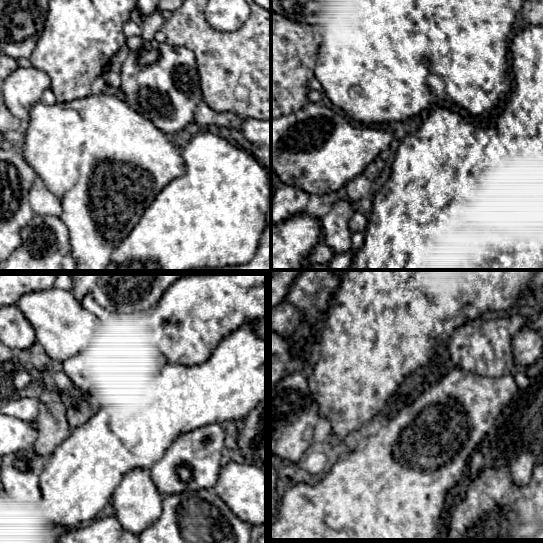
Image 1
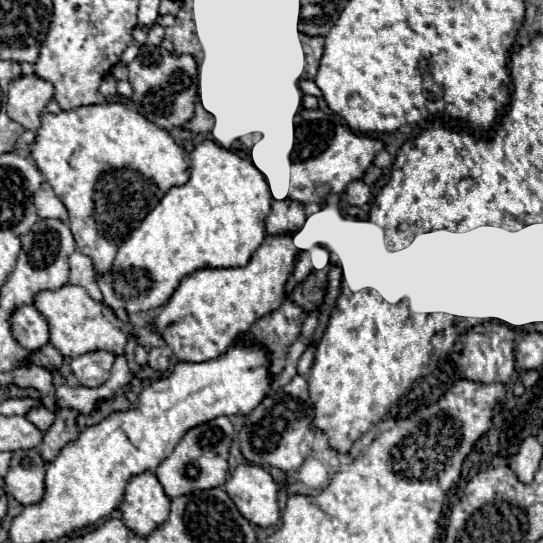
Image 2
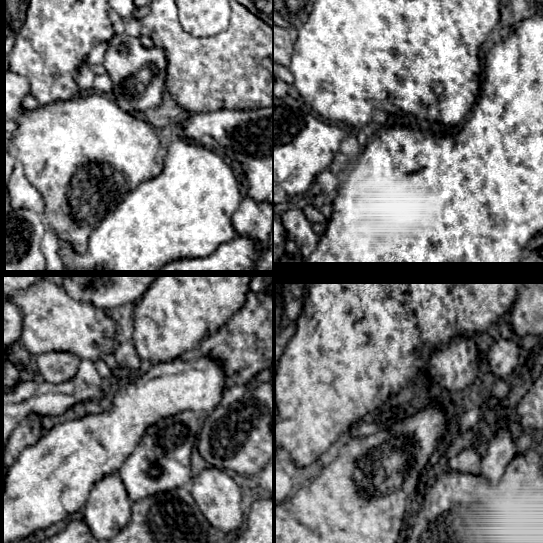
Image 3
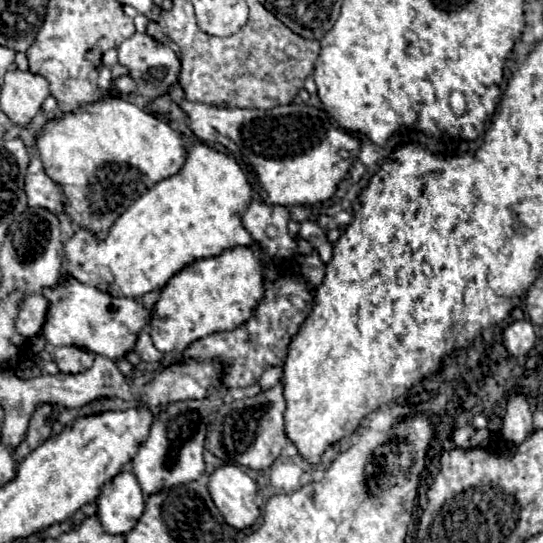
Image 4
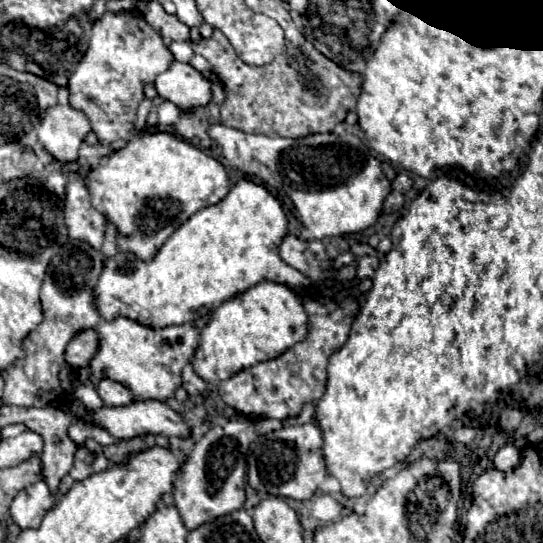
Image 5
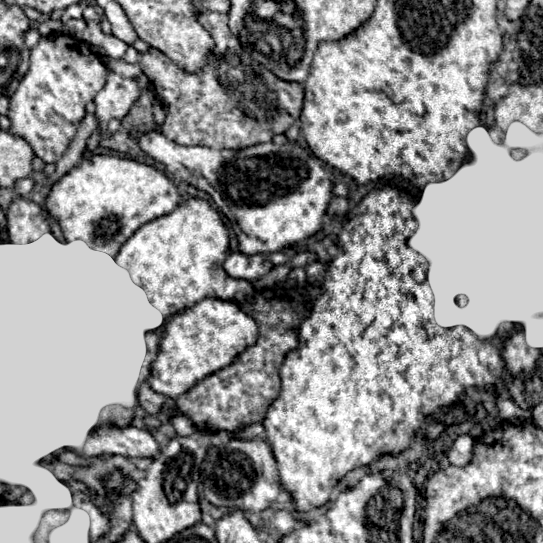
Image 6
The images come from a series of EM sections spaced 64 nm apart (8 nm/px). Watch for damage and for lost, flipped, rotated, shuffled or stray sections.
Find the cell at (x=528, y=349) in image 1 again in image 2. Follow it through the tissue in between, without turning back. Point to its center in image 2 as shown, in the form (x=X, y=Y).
(x=532, y=350)

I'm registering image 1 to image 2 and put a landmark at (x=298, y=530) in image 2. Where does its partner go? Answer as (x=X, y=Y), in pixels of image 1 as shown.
(x=297, y=525)

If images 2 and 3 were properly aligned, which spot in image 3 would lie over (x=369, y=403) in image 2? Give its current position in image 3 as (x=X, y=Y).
(x=336, y=410)

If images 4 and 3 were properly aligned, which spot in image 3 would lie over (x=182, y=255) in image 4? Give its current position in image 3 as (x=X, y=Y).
(x=166, y=258)

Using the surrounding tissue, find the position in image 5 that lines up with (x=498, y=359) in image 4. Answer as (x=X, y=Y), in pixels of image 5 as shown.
(x=541, y=384)

